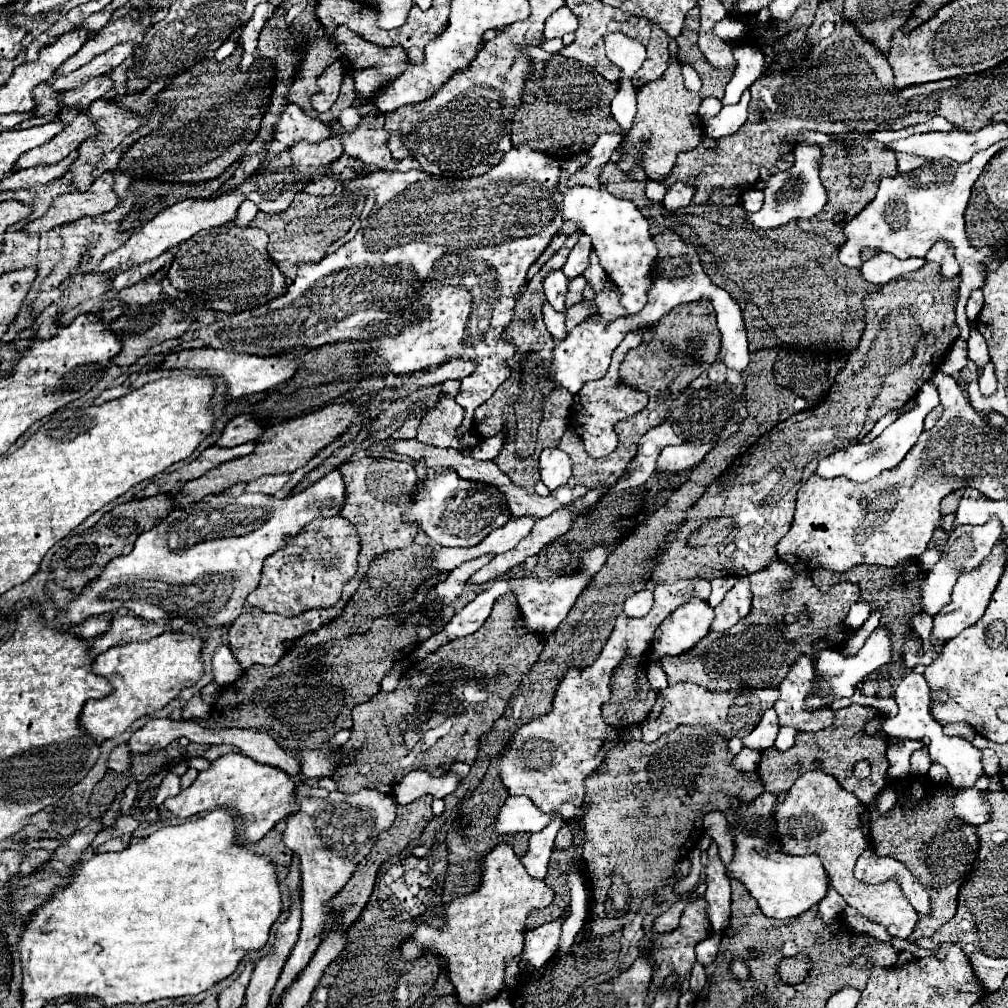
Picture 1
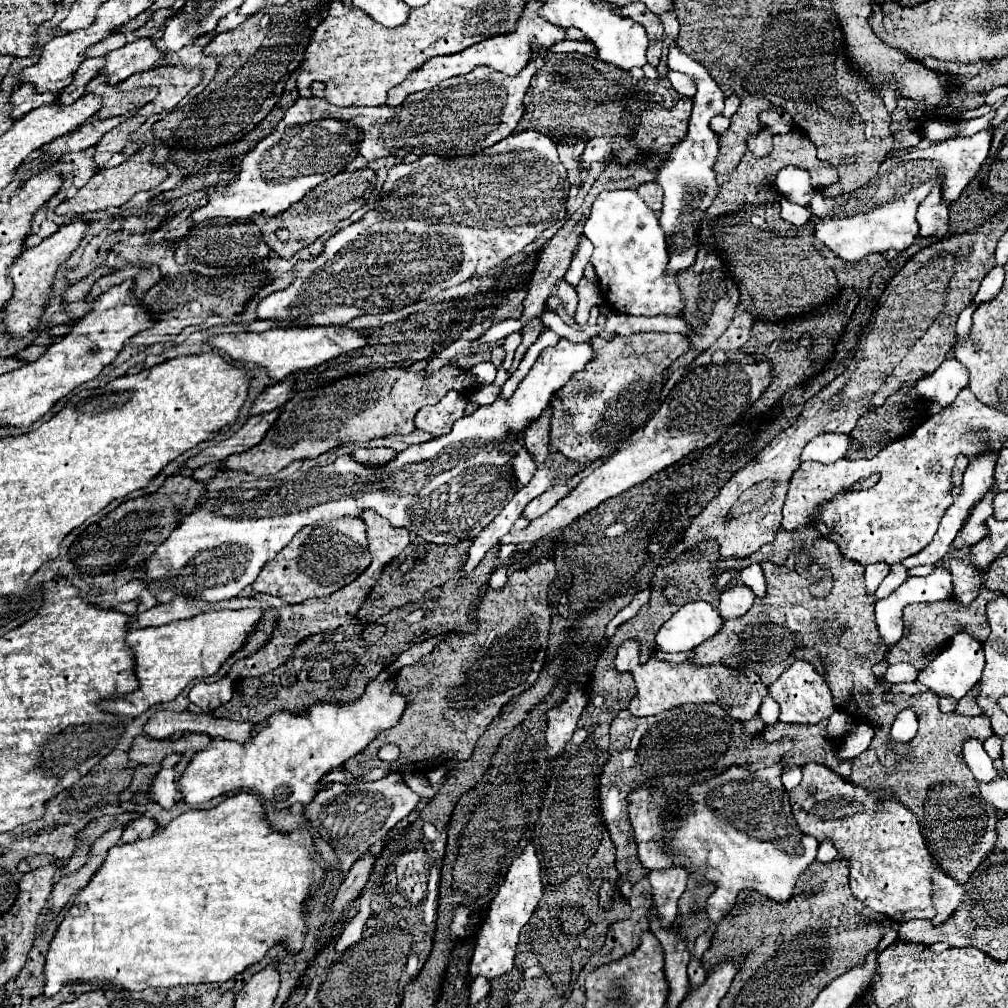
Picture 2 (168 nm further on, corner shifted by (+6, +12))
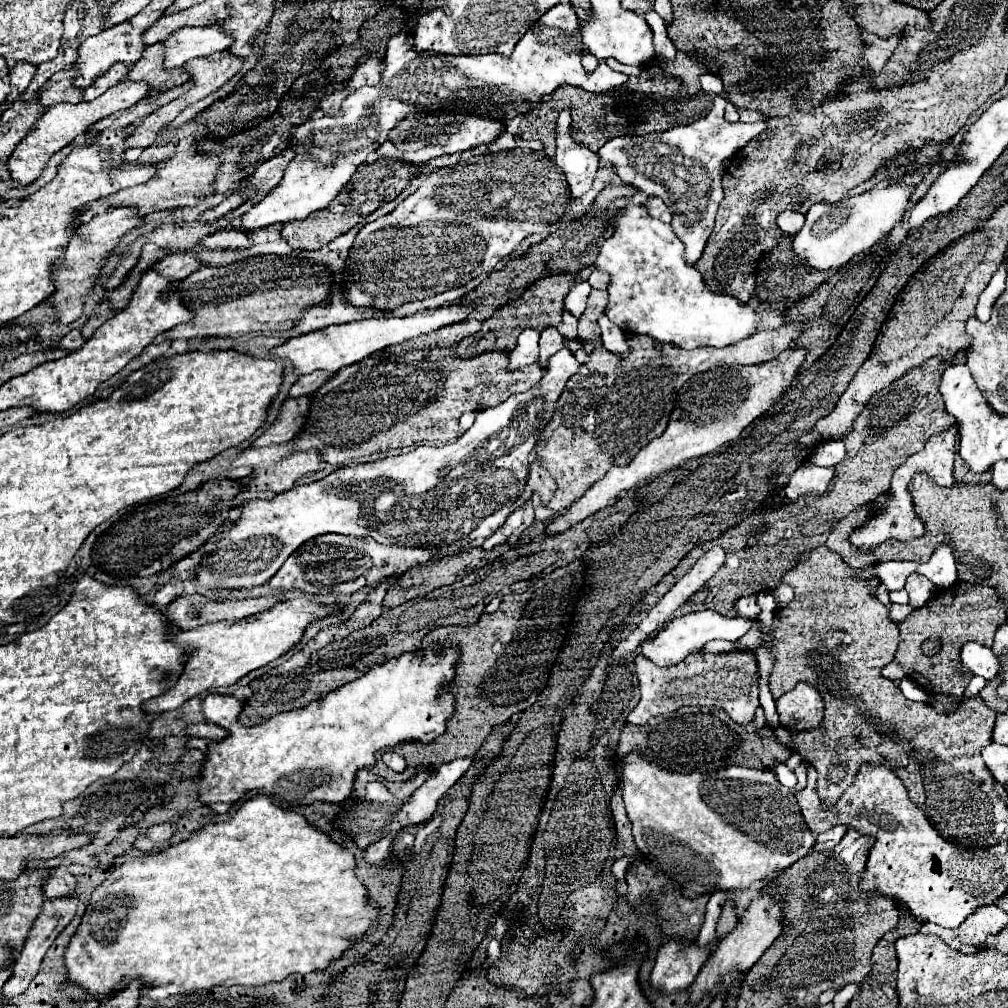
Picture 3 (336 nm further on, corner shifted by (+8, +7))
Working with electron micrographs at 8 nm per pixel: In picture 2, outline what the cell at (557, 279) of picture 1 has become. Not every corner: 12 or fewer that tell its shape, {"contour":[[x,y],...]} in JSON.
{"contour":[[565,279],[555,283],[569,315],[575,313],[577,293]]}

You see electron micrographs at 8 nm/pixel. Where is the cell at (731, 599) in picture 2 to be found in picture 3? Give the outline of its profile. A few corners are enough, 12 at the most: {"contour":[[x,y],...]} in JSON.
{"contour":[[755,594],[735,602],[735,610],[745,618],[759,618]]}

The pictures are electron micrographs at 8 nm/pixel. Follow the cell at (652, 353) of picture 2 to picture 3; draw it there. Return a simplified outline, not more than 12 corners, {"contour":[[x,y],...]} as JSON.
{"contour":[[805,324],[725,350],[595,348],[537,444],[569,508],[661,436],[689,378],[795,348]]}

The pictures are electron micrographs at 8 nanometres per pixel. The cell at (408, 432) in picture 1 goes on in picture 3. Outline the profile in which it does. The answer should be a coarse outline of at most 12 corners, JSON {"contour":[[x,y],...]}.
{"contour":[[435,346],[369,356],[315,392],[295,448],[343,466],[453,442],[539,366]]}

